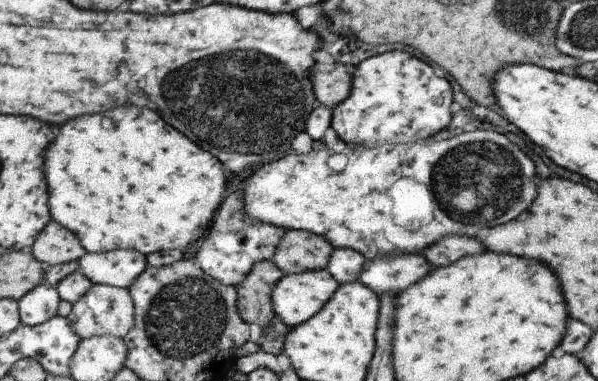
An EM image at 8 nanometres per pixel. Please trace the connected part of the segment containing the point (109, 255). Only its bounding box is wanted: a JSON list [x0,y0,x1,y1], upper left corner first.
[78,249,146,289]

